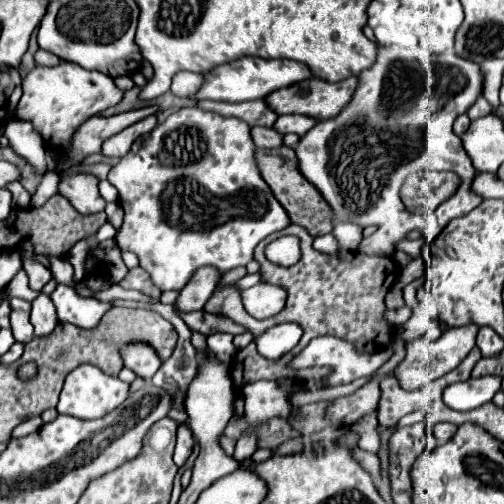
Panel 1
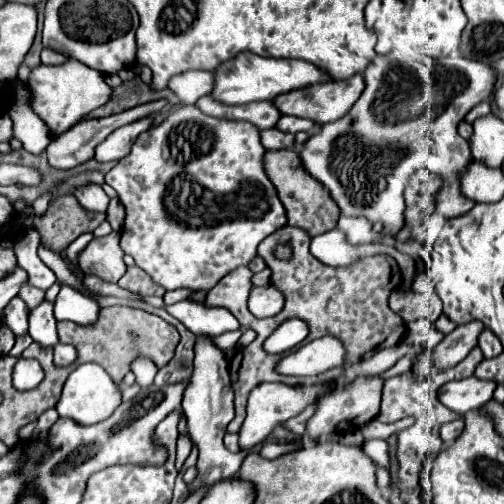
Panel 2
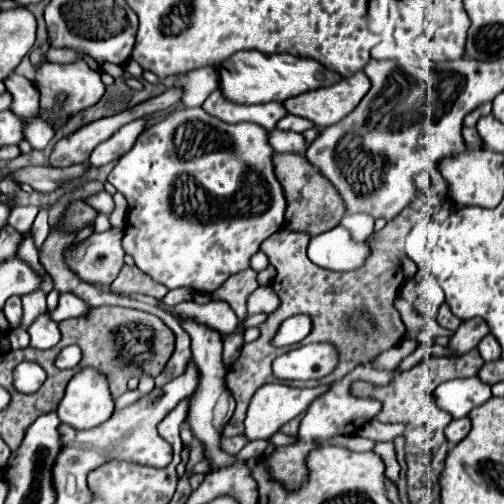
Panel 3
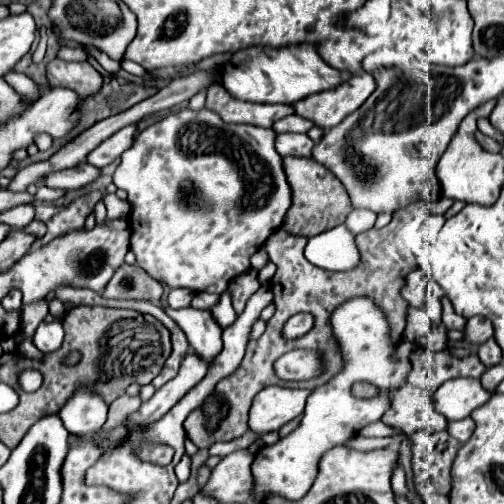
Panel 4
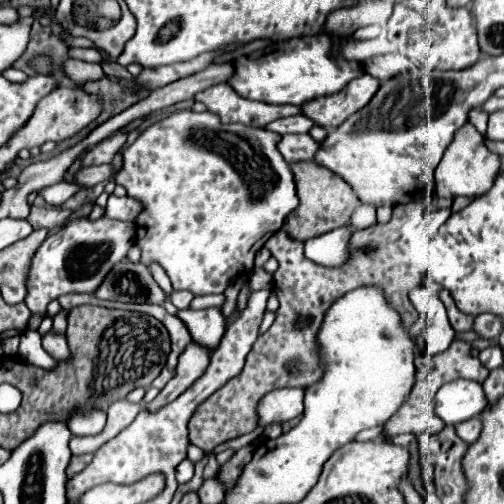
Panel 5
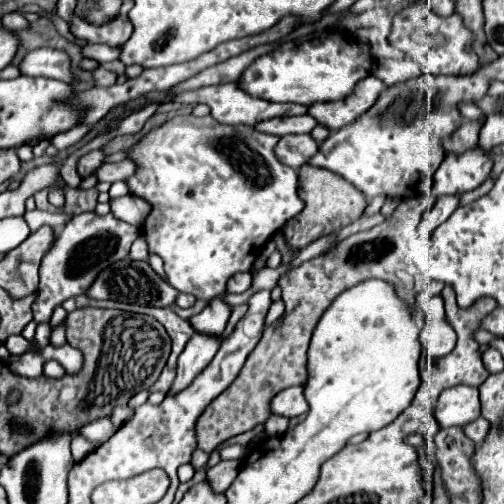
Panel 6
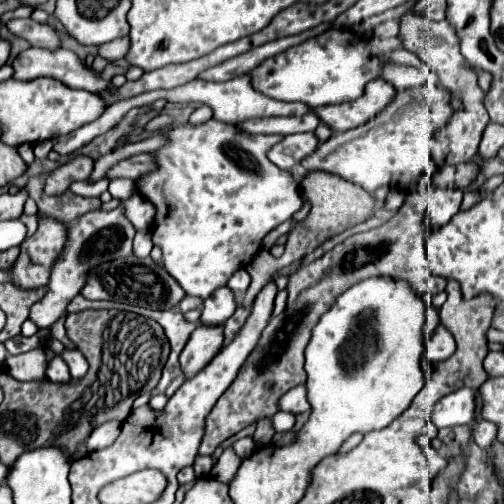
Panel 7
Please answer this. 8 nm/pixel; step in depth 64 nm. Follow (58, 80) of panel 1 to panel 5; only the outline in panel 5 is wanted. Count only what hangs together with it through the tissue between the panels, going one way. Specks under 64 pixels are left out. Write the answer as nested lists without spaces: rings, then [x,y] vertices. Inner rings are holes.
[[[66,60],[62,62],[62,72],[68,76],[76,86],[84,86],[86,82],[94,82],[104,78],[104,72],[99,63],[80,62],[80,60]]]

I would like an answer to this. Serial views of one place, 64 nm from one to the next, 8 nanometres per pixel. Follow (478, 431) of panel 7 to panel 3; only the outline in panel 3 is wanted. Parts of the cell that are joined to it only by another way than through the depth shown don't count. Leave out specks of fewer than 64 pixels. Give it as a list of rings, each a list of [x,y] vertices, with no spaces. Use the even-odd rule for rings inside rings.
[[[458,418],[458,420],[452,420],[446,428],[444,428],[444,436],[450,444],[458,444],[460,440],[464,440],[464,436],[468,434],[468,428],[470,428],[470,420],[468,418]]]

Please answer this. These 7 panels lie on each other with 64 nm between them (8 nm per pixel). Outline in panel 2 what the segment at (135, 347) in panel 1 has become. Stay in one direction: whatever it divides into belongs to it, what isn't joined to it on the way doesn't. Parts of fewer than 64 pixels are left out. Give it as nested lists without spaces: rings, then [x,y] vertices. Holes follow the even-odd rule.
[[[138,356],[132,362],[132,372],[136,374],[136,382],[144,388],[144,386],[150,386],[154,382],[154,376],[156,376],[158,368],[156,368],[156,364],[150,358]]]

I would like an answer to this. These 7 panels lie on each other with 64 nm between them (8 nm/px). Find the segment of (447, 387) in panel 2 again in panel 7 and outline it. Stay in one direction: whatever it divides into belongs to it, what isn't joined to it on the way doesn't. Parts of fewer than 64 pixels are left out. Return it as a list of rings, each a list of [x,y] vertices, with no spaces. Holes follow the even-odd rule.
[[[458,388],[446,394],[434,406],[434,424],[438,428],[452,428],[472,424],[476,420],[476,392],[472,388]]]

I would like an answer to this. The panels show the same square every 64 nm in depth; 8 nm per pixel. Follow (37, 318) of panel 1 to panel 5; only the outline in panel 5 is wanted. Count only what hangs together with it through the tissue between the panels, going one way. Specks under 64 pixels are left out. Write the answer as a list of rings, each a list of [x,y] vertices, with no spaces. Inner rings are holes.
[[[50,330],[50,332],[46,332],[46,334],[42,336],[42,348],[44,348],[54,360],[66,360],[66,358],[70,356],[64,334],[56,334],[54,330]]]

